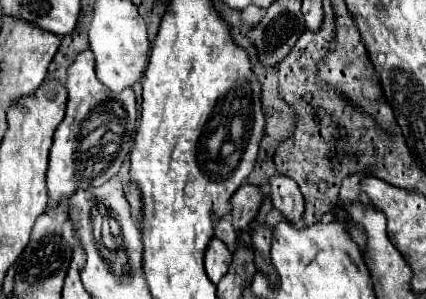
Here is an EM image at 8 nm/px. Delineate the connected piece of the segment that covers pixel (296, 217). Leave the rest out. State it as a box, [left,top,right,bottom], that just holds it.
[271,174,305,224]

